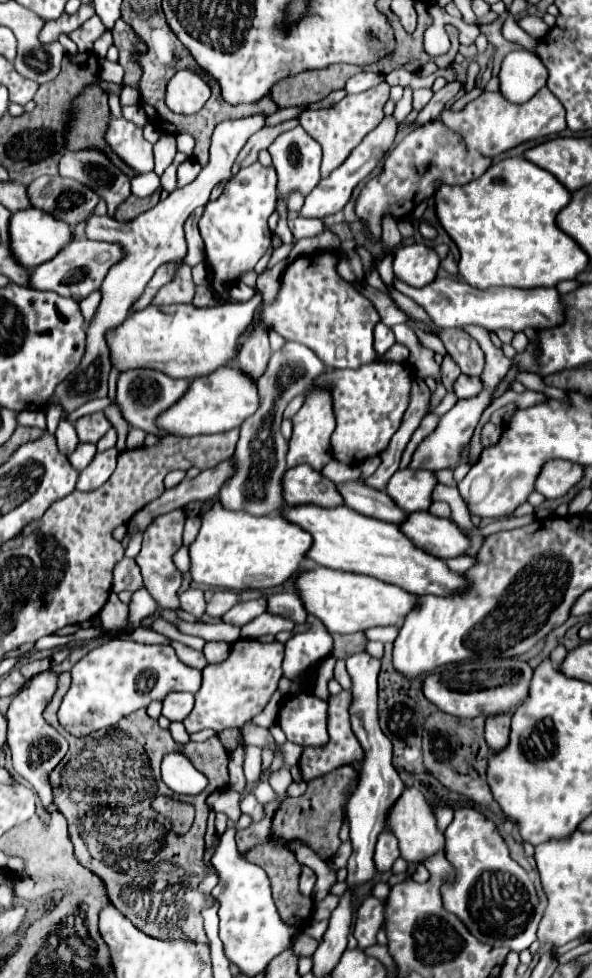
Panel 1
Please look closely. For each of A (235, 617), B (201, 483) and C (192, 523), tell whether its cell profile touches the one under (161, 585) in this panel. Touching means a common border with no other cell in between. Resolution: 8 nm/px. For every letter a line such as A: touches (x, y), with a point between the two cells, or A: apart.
A: apart
B: touches (161, 513)
C: touches (182, 531)

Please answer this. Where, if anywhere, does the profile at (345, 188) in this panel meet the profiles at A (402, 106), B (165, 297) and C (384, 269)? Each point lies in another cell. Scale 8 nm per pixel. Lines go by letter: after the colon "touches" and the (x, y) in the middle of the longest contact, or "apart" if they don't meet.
A: touches (396, 120)
B: apart
C: apart

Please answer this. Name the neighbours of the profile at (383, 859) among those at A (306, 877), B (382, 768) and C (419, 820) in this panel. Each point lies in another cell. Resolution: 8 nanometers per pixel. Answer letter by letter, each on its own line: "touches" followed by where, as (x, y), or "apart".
A: apart
B: touches (374, 849)
C: touches (397, 839)

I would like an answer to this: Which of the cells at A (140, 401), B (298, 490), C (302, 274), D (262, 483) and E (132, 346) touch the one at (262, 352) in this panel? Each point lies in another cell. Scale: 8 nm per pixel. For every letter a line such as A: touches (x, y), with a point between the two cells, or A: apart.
A: apart
B: apart
C: touches (263, 319)
D: touches (266, 365)
E: touches (253, 315)

